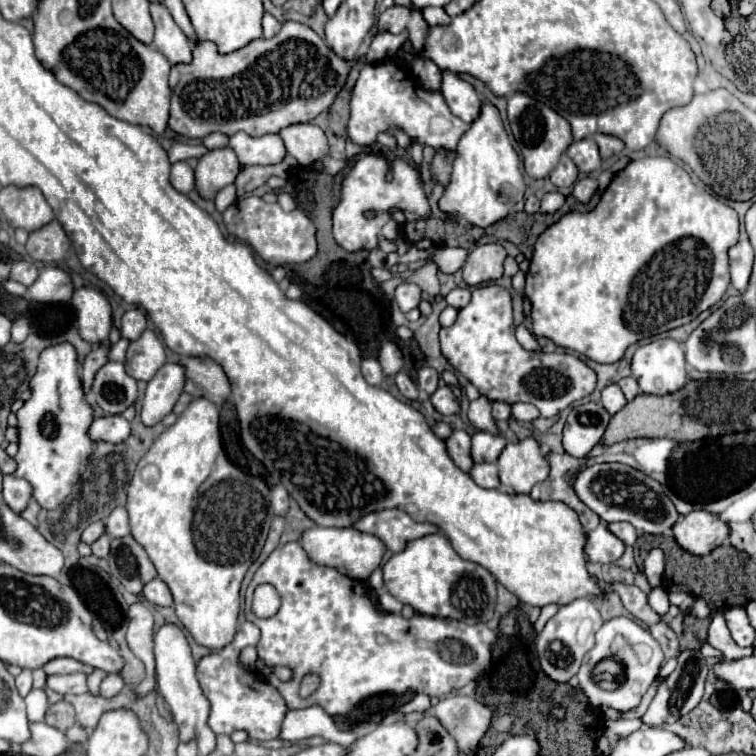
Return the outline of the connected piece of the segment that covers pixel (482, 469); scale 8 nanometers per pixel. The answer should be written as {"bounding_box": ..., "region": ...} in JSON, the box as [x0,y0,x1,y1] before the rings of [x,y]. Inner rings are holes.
{"bounding_box":[471,463,501,489],"region":[[[481,463],[481,465],[473,465],[471,473],[473,481],[479,485],[479,487],[485,487],[485,489],[499,489],[501,487],[501,481],[499,481],[499,475],[497,475],[497,465],[495,463]]]}

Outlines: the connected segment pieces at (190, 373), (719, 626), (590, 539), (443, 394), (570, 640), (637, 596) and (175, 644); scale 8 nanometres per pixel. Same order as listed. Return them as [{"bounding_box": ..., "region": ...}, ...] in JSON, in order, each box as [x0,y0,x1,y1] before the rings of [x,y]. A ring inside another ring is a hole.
[{"bounding_box":[181,357,231,405],"region":[[[187,357],[181,361],[181,365],[185,365],[187,393],[191,393],[193,397],[205,397],[215,405],[225,403],[227,395],[231,393],[231,383],[221,365],[211,359],[199,357]]]},{"bounding_box":[707,613,753,659],"region":[[[719,613],[711,619],[707,641],[723,653],[723,659],[743,659],[745,655],[753,653],[753,649],[743,649],[743,647],[737,647],[737,643],[733,643],[733,637],[725,625],[723,613]]]},{"bounding_box":[585,523,625,563],"region":[[[601,523],[597,529],[587,533],[587,545],[585,553],[591,563],[615,563],[625,551],[625,543],[617,539],[605,523]]]},{"bounding_box":[431,385,459,415],"region":[[[449,385],[439,387],[433,395],[431,395],[431,403],[433,407],[441,413],[441,415],[457,415],[459,413],[459,401],[455,397],[455,393],[451,391]]]},{"bounding_box":[535,597,603,683],"region":[[[583,597],[583,599],[571,601],[569,605],[563,605],[563,607],[557,611],[557,615],[547,621],[547,625],[543,627],[541,635],[539,635],[537,641],[535,641],[537,657],[539,657],[539,663],[541,663],[541,669],[545,671],[545,675],[547,675],[549,679],[557,681],[557,683],[567,683],[573,675],[577,675],[579,665],[581,665],[581,659],[583,659],[583,655],[593,647],[593,643],[595,643],[595,641],[593,641],[593,635],[597,633],[597,629],[599,629],[601,625],[603,625],[601,613],[599,613],[599,609],[595,607],[595,603],[593,603],[591,599],[585,599],[585,597]],[[553,639],[559,639],[565,647],[569,647],[569,651],[571,651],[571,655],[573,655],[573,663],[571,663],[569,667],[565,667],[565,669],[559,669],[559,667],[551,665],[551,663],[547,661],[547,657],[545,657],[547,645],[549,645]]]},{"bounding_box":[613,583,661,625],"region":[[[617,583],[617,585],[613,585],[613,589],[619,593],[625,609],[631,611],[639,621],[643,621],[645,625],[653,625],[653,623],[661,621],[661,617],[651,609],[651,605],[647,601],[647,593],[643,593],[639,587]]]},{"bounding_box":[153,623,215,755],"region":[[[163,623],[153,635],[153,643],[155,643],[155,663],[157,663],[157,687],[163,699],[167,701],[175,717],[175,723],[179,725],[179,739],[189,741],[195,737],[199,741],[199,755],[211,753],[215,749],[215,733],[207,727],[209,701],[201,693],[199,681],[195,677],[195,661],[191,657],[191,649],[183,631],[173,623]]]}]

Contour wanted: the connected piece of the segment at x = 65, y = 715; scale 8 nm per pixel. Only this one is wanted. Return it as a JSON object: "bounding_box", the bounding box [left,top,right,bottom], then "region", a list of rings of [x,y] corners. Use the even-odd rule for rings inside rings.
{"bounding_box":[45,701,75,731],"region":[[[57,701],[57,703],[53,703],[49,707],[45,721],[49,725],[61,729],[61,731],[67,731],[67,729],[71,729],[75,725],[75,709],[67,701]]]}

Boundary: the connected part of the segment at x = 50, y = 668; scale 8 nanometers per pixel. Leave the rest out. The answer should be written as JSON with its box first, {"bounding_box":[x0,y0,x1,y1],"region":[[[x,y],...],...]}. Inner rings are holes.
{"bounding_box":[43,657,85,675],"region":[[[59,657],[59,659],[53,659],[49,661],[43,671],[47,675],[65,675],[65,673],[79,673],[79,671],[85,671],[85,665],[75,661],[75,659],[69,659],[69,657]]]}

